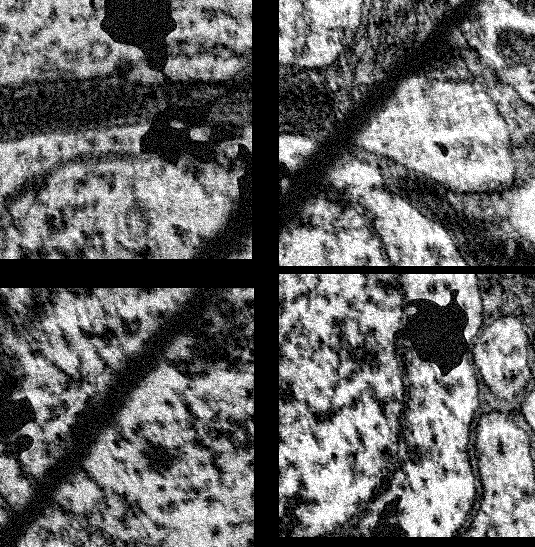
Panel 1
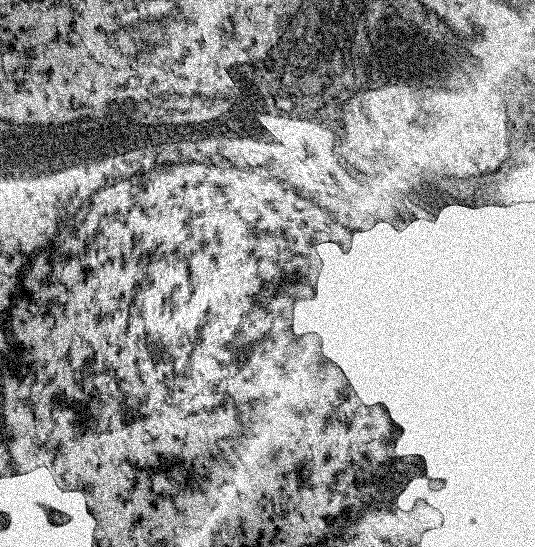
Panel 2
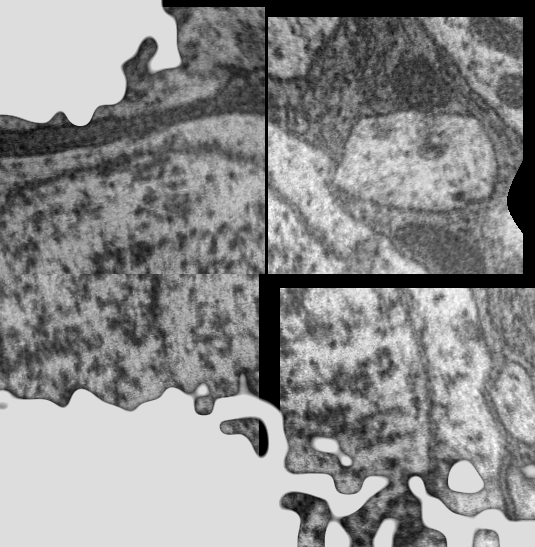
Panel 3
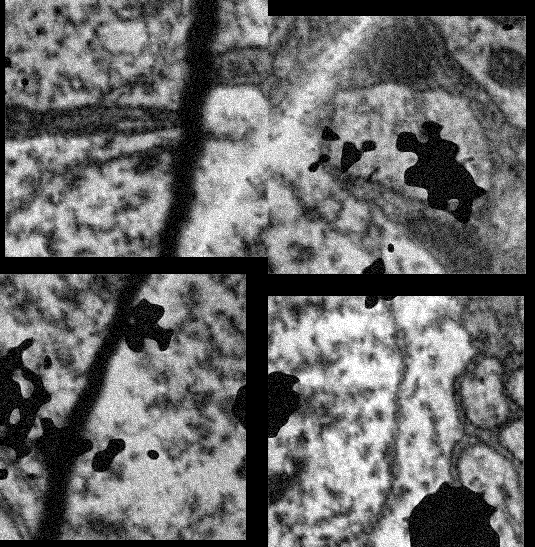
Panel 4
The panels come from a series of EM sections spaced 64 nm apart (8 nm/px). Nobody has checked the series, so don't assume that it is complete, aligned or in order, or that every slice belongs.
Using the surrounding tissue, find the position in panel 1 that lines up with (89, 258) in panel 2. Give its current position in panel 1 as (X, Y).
(53, 228)

